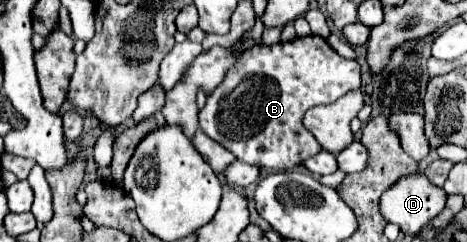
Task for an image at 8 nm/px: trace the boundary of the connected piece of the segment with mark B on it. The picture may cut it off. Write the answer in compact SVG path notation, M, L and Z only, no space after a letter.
M317 35L297 37L289 43L281 41L275 45L255 45L239 55L235 65L227 71L225 81L207 97L207 103L199 113L199 125L213 141L229 149L239 161L275 171L293 169L295 165L301 165L307 157L315 155L321 149L317 139L301 123L305 111L315 105L335 103L347 91L359 89L359 71L361 67L355 59L343 59L337 51L329 47L323 37Z

